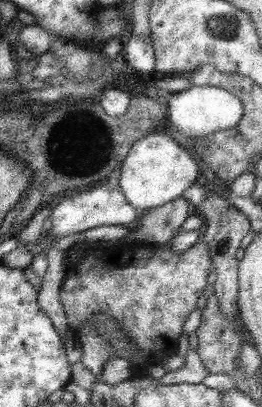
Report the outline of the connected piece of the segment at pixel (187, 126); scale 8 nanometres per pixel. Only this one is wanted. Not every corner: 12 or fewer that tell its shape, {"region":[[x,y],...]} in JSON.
{"region":[[217,87],[164,95],[171,129],[193,140],[233,128],[237,97]]}

